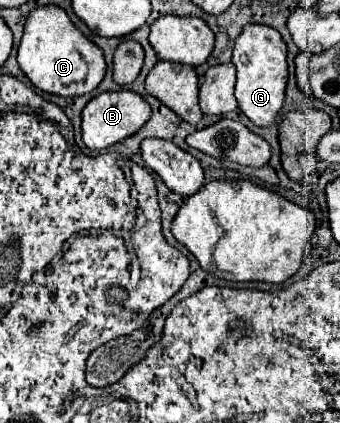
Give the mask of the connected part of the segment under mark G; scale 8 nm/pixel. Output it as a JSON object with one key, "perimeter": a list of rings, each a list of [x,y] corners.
{"perimeter":[[[245,26],[241,36],[235,40],[231,62],[237,68],[235,98],[239,102],[239,108],[255,126],[271,126],[285,102],[285,88],[289,76],[287,44],[283,42],[281,34],[277,30],[271,30],[271,26]]]}

